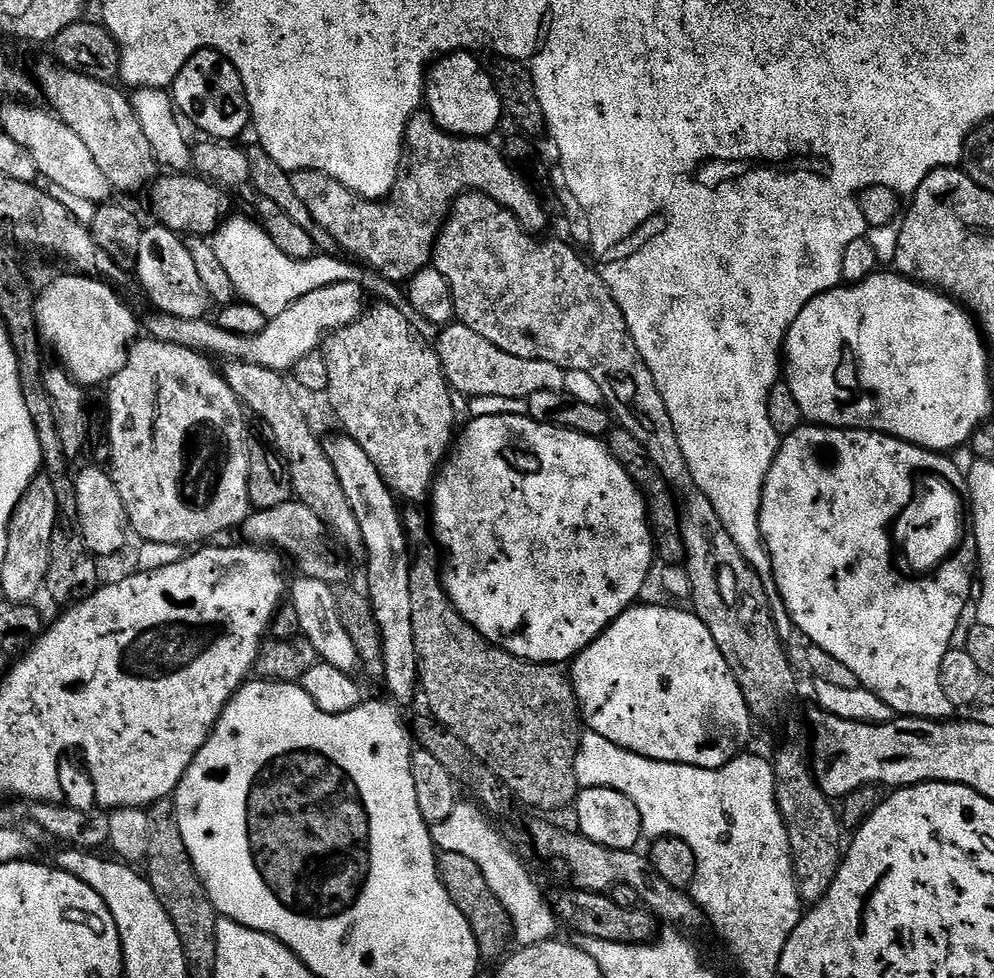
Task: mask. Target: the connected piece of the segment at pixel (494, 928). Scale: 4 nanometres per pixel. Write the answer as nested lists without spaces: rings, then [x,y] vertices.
[[[440,852],[438,863],[440,880],[446,886],[450,898],[456,903],[458,910],[462,910],[462,914],[470,922],[480,946],[481,957],[485,961],[496,959],[499,961],[514,944],[510,914],[503,908],[502,902],[495,897],[494,892],[490,890],[486,878],[482,878],[482,870],[478,870],[475,860],[466,858],[466,854]]]

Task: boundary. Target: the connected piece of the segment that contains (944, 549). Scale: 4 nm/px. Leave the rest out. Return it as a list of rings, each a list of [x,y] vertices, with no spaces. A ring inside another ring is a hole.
[[[800,426],[779,441],[776,457],[764,475],[760,494],[760,514],[764,540],[772,555],[772,572],[776,575],[776,588],[786,611],[792,615],[796,628],[815,647],[834,654],[838,662],[850,666],[861,688],[870,690],[892,707],[900,718],[947,721],[954,709],[950,698],[942,690],[940,671],[942,658],[953,647],[960,615],[968,604],[968,595],[974,592],[974,569],[977,567],[976,535],[972,533],[970,508],[966,503],[966,476],[947,455],[935,450],[919,448],[896,436],[873,432],[866,428],[826,428],[823,426]]]

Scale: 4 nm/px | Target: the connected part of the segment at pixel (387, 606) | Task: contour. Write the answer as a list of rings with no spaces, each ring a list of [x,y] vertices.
[[[347,434],[332,436],[323,441],[326,454],[334,466],[334,474],[338,474],[338,482],[354,510],[358,526],[362,530],[364,539],[363,551],[368,552],[368,588],[366,595],[371,601],[373,616],[379,624],[382,633],[382,663],[384,662],[384,680],[388,688],[396,696],[408,696],[418,688],[418,661],[415,654],[414,630],[412,629],[412,615],[410,614],[410,570],[412,564],[408,560],[408,540],[404,537],[404,524],[400,521],[400,512],[396,509],[397,497],[382,474],[370,462],[370,458],[358,442],[351,440]]]

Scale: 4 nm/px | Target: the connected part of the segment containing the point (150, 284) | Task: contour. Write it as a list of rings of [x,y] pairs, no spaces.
[[[145,227],[140,233],[135,279],[140,279],[145,294],[156,307],[153,309],[163,315],[191,320],[205,319],[204,307],[210,304],[210,297],[202,286],[202,278],[198,278],[198,269],[190,258],[190,250],[186,250],[183,239],[177,233],[168,228],[151,227]]]

